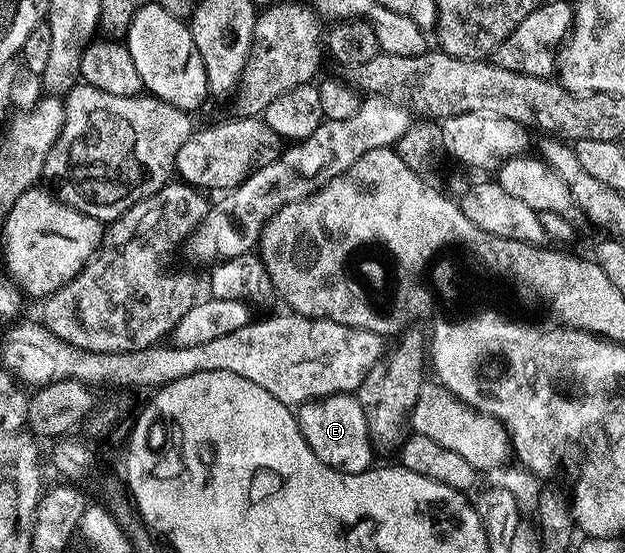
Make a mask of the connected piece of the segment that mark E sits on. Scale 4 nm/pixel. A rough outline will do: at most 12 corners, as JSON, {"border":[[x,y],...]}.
{"border":[[353,393],[296,410],[298,427],[324,464],[371,469],[372,439]]}

